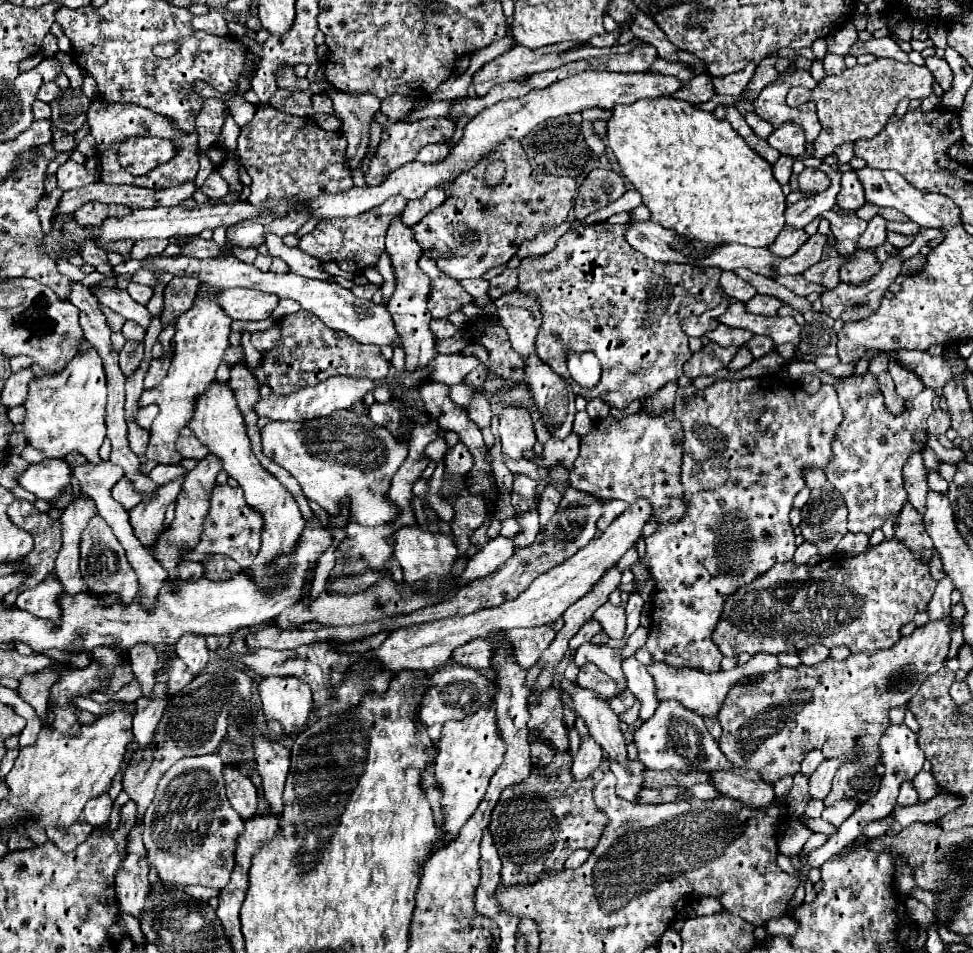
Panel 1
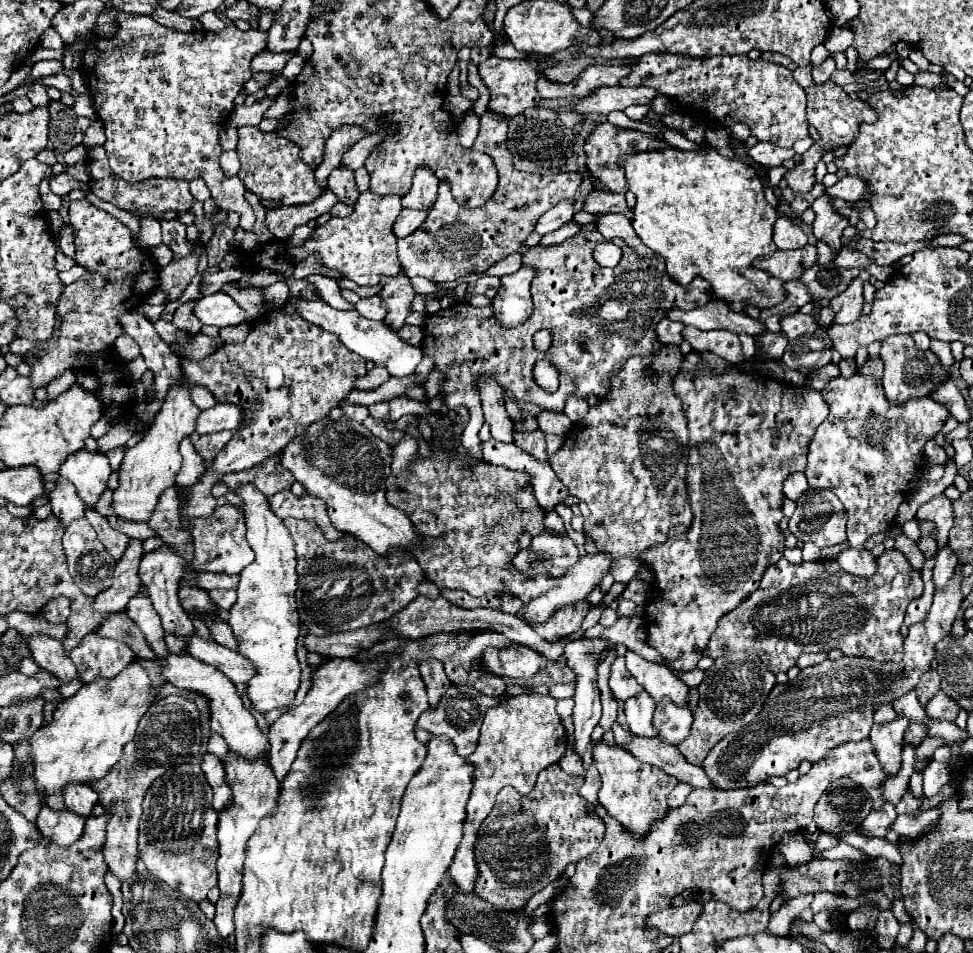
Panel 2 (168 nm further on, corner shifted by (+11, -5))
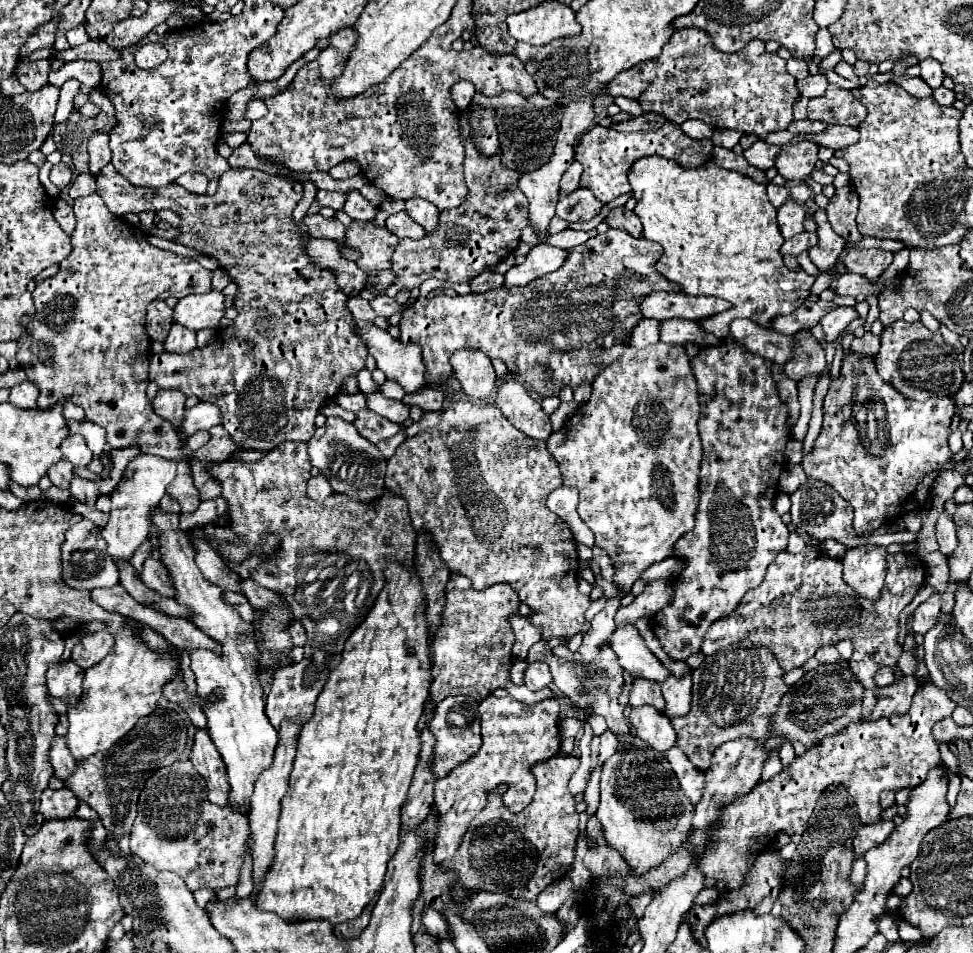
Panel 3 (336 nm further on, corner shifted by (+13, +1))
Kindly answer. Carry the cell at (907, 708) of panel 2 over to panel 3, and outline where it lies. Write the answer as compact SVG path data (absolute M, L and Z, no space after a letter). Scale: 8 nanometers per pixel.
M807 548L798 554L791 554L786 550L780 552L776 556L776 560L768 566L768 572L766 572L766 578L762 580L762 584L756 590L750 590L732 614L720 618L718 622L714 622L708 628L704 644L702 644L702 652L710 654L710 652L716 652L718 648L726 648L734 642L750 640L750 642L758 642L764 648L770 648L772 654L776 656L780 668L784 672L790 672L790 670L802 666L808 658L812 658L820 646L836 644L838 640L852 640L854 654L850 658L850 666L856 672L856 676L860 676L862 685L876 694L878 686L875 684L874 676L882 666L890 666L894 670L894 678L896 680L900 678L898 658L904 652L904 648L896 640L898 638L898 614L902 612L902 608L906 604L912 602L912 598L916 596L916 592L920 590L920 586L926 580L926 570L924 570L922 561L916 554L906 554L906 552L888 554L888 572L886 572L886 582L884 582L884 588L882 588L882 596L878 600L868 600L864 596L832 596L832 594L846 594L846 592L834 592L834 582L836 584L842 582L840 580L842 574L838 574L838 568L836 568L840 564L838 562L834 564L832 560L816 558L816 554L814 554L811 570L810 564L808 564L808 568L803 568L800 565L806 557L811 558L811 550Z

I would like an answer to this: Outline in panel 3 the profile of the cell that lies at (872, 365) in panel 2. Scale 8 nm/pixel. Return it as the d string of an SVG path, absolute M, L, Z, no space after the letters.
M866 332L862 338L854 338L852 340L852 352L860 354L860 356L876 356L880 348L880 340L878 336L874 336L872 332Z

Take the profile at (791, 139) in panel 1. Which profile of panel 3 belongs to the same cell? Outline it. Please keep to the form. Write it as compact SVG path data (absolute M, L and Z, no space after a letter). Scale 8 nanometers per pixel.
M758 140L748 150L744 150L744 158L748 160L748 164L752 164L752 166L756 166L760 170L768 170L768 168L774 166L774 160L780 154L780 150L782 150L782 146Z

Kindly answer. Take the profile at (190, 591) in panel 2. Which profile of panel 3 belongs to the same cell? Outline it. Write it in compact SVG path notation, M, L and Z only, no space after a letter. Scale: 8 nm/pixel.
M156 548L152 552L152 556L144 562L144 570L142 570L140 576L142 576L144 584L148 584L148 588L154 588L160 594L164 594L164 596L174 596L176 594L172 576L170 576L168 568L162 564Z

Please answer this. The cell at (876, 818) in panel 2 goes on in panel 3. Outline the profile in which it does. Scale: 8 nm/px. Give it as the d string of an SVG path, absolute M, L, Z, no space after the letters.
M880 820L878 824L860 826L860 830L856 832L856 838L854 838L856 858L862 856L866 850L870 850L874 846L880 846L890 836L892 830L894 830L894 822L892 820Z

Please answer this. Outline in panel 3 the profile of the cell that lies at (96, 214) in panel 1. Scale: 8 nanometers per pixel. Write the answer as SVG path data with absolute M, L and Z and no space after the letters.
M96 194L74 200L76 232L72 238L72 252L60 264L60 270L50 280L44 280L32 292L36 318L30 328L18 338L16 360L26 372L28 380L40 390L38 406L54 406L60 398L72 398L74 404L82 406L86 420L102 426L106 430L106 440L112 448L124 448L138 444L146 454L156 454L168 460L180 460L182 448L178 444L178 434L160 416L154 416L146 390L126 388L126 382L148 382L148 358L150 344L144 330L146 306L162 292L174 294L202 294L212 290L212 272L202 268L196 260L178 256L148 242L148 234L136 226L126 224L118 216L110 216L106 204Z

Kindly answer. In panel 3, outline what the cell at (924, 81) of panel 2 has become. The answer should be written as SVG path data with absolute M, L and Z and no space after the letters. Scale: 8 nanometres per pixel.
M938 86L932 96L934 96L934 100L936 100L938 104L942 104L942 106L952 106L952 102L954 102L954 98L956 98L954 90L948 90L948 88L944 88L944 86Z

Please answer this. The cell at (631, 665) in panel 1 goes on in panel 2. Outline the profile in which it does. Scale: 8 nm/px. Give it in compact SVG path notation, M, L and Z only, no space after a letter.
M646 692L624 702L626 722L628 722L630 732L634 736L642 736L642 738L654 738L656 736L656 728L652 726L654 708L656 708L656 702Z

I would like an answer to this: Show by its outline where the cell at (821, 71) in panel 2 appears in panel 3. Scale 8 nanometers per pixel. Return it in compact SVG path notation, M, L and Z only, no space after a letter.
M836 48L836 50L834 50L834 52L830 52L826 58L822 58L822 62L818 64L818 66L820 66L820 72L822 72L822 74L830 72L830 70L840 62L840 60L842 60L842 56L840 56L840 50Z

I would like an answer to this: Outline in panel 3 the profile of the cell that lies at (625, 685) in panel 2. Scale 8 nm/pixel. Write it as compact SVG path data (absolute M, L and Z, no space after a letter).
M634 678L630 686L630 706L650 704L656 710L662 710L662 692L660 684L646 678Z

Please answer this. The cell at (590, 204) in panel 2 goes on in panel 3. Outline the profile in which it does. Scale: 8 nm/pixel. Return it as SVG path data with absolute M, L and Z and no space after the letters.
M618 206L614 210L610 210L608 218L606 218L610 228L622 228L626 232L630 232L632 236L640 236L642 234L642 224L638 220L638 216L630 210L626 210L624 206Z

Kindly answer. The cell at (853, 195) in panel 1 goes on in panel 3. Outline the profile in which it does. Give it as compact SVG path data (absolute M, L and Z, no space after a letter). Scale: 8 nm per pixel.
M816 210L814 212L814 222L818 226L818 246L816 248L810 248L810 260L818 266L820 272L832 268L842 252L842 248L846 246L846 242L832 230L828 218L826 218L826 212L824 210Z

